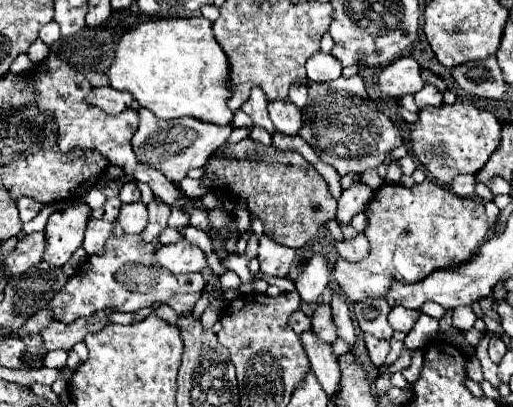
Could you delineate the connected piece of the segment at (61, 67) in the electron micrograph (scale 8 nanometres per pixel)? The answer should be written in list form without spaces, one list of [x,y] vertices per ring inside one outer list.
[[[49,54],[47,68],[49,68],[49,72],[45,76],[35,76],[35,88],[37,88],[37,96],[39,96],[35,104],[37,104],[37,108],[53,114],[53,118],[57,120],[59,148],[63,152],[69,152],[71,148],[95,148],[95,150],[103,152],[103,156],[107,156],[111,164],[123,166],[123,170],[127,174],[135,174],[135,180],[147,184],[153,190],[153,194],[157,198],[161,198],[165,204],[185,210],[191,200],[179,188],[175,188],[173,182],[167,180],[161,172],[157,172],[153,168],[145,168],[135,158],[135,152],[131,150],[131,134],[137,130],[139,116],[133,110],[125,110],[117,116],[109,116],[105,112],[101,112],[99,108],[85,104],[85,96],[89,94],[89,88],[91,88],[89,82],[85,80],[85,76],[75,72],[67,62],[59,60],[55,54]]]

